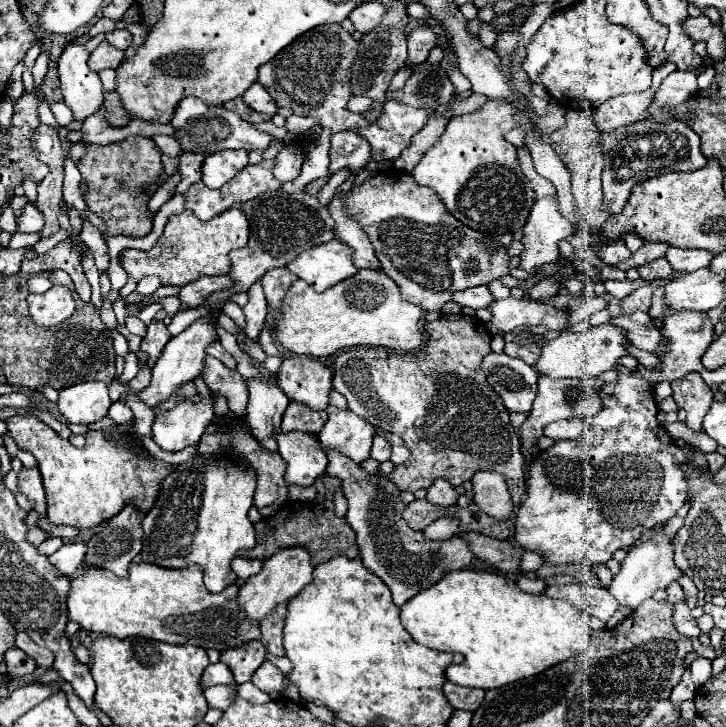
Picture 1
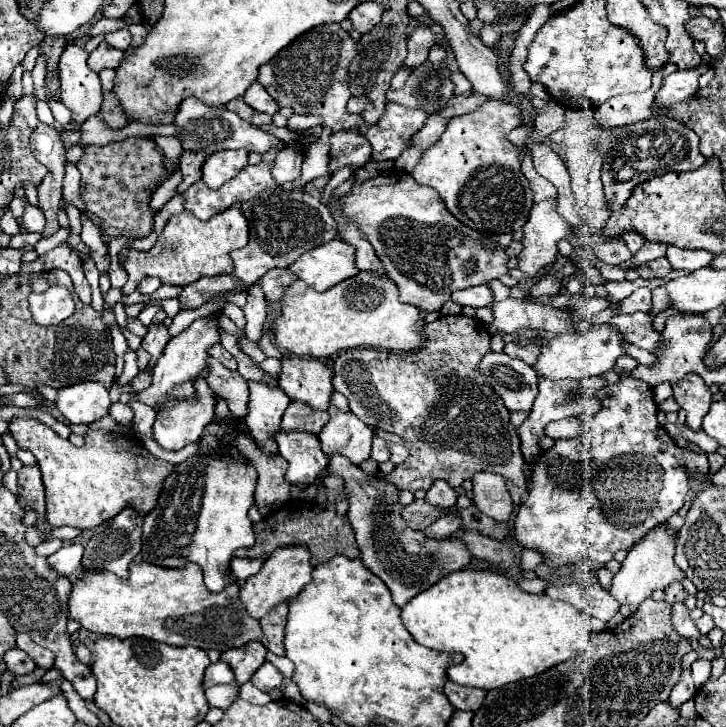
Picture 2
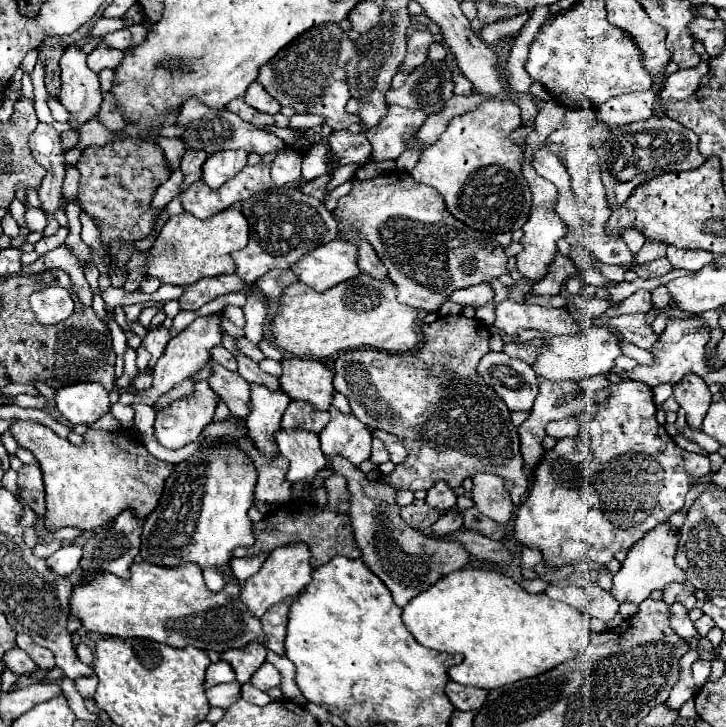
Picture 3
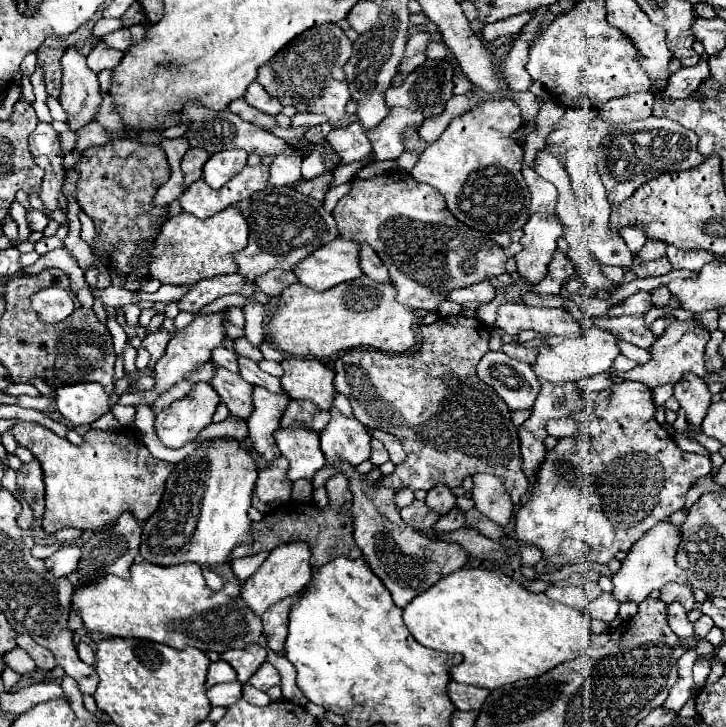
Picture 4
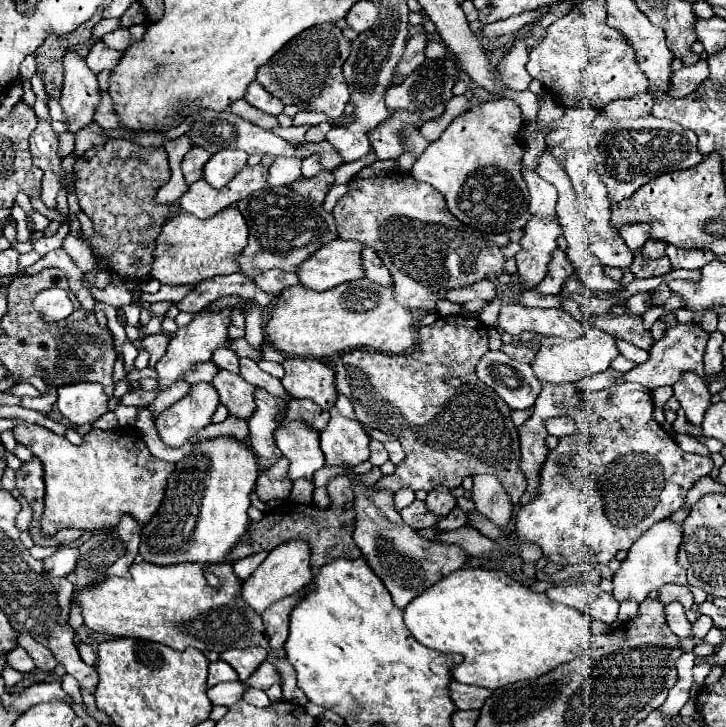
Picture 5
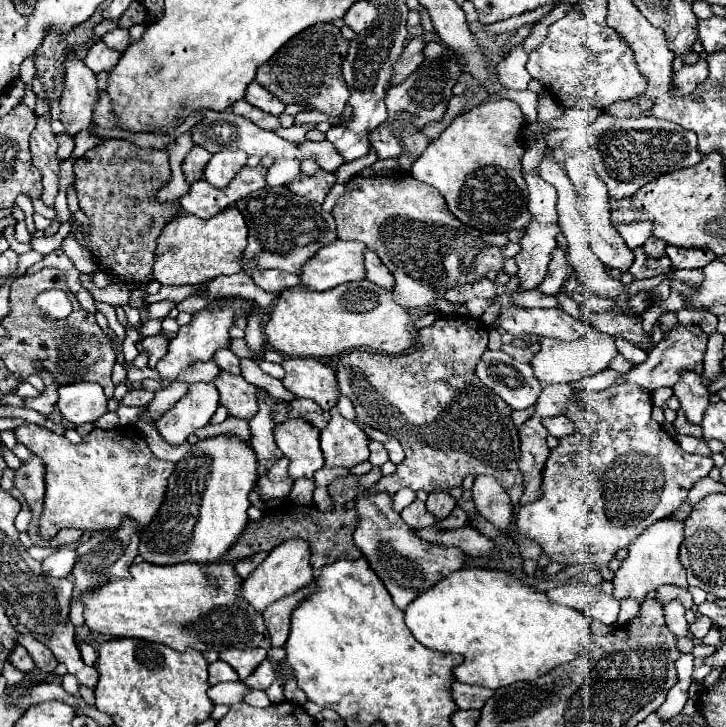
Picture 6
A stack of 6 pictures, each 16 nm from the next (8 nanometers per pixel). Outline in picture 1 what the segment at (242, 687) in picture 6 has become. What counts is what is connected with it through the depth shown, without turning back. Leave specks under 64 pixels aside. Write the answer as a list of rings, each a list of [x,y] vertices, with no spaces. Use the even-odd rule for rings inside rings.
[[[212,686],[204,690],[204,694],[210,708],[226,710],[232,704],[232,696],[236,696],[236,690],[232,686]]]

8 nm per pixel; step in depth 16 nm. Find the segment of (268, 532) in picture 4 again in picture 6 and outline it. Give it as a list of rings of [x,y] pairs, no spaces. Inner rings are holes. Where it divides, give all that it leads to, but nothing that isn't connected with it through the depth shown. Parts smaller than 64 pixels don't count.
[[[373,466],[371,471],[361,476],[350,475],[339,478],[328,485],[328,492],[334,503],[334,510],[332,512],[320,512],[314,504],[310,506],[298,506],[294,502],[286,502],[278,508],[270,508],[264,510],[262,520],[254,522],[248,520],[248,526],[244,530],[244,536],[240,536],[236,540],[236,544],[228,550],[228,554],[224,556],[224,562],[232,562],[232,560],[242,560],[248,558],[252,554],[258,554],[262,550],[270,552],[274,550],[278,544],[282,544],[284,540],[290,538],[302,538],[310,544],[312,548],[312,566],[314,570],[320,570],[336,560],[356,560],[362,556],[360,548],[354,544],[352,534],[358,526],[358,512],[354,510],[346,510],[344,505],[346,502],[354,500],[359,488],[369,489],[383,476],[380,467]]]

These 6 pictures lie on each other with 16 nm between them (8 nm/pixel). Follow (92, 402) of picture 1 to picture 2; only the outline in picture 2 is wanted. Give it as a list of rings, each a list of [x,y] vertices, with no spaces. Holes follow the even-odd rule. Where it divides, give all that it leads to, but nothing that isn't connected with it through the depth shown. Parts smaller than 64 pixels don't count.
[[[80,382],[58,390],[56,408],[70,424],[92,424],[108,414],[110,398],[104,384]]]

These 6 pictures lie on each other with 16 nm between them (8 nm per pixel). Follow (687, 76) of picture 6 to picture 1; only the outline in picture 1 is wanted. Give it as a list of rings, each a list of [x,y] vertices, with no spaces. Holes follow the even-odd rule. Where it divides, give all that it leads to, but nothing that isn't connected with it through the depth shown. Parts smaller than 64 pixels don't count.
[[[702,68],[698,70],[676,70],[670,76],[664,78],[660,90],[656,92],[652,104],[650,104],[650,118],[652,120],[672,120],[672,108],[676,104],[686,102],[692,98],[698,90],[698,76]]]

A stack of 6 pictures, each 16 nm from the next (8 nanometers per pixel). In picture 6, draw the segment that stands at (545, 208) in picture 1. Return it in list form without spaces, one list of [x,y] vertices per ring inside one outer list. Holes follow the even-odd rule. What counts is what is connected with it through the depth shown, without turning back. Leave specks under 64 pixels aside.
[[[536,220],[526,228],[524,238],[520,240],[522,252],[516,256],[518,264],[518,280],[522,290],[536,290],[548,272],[550,254],[556,248],[556,236],[560,234],[560,226],[544,226]]]

